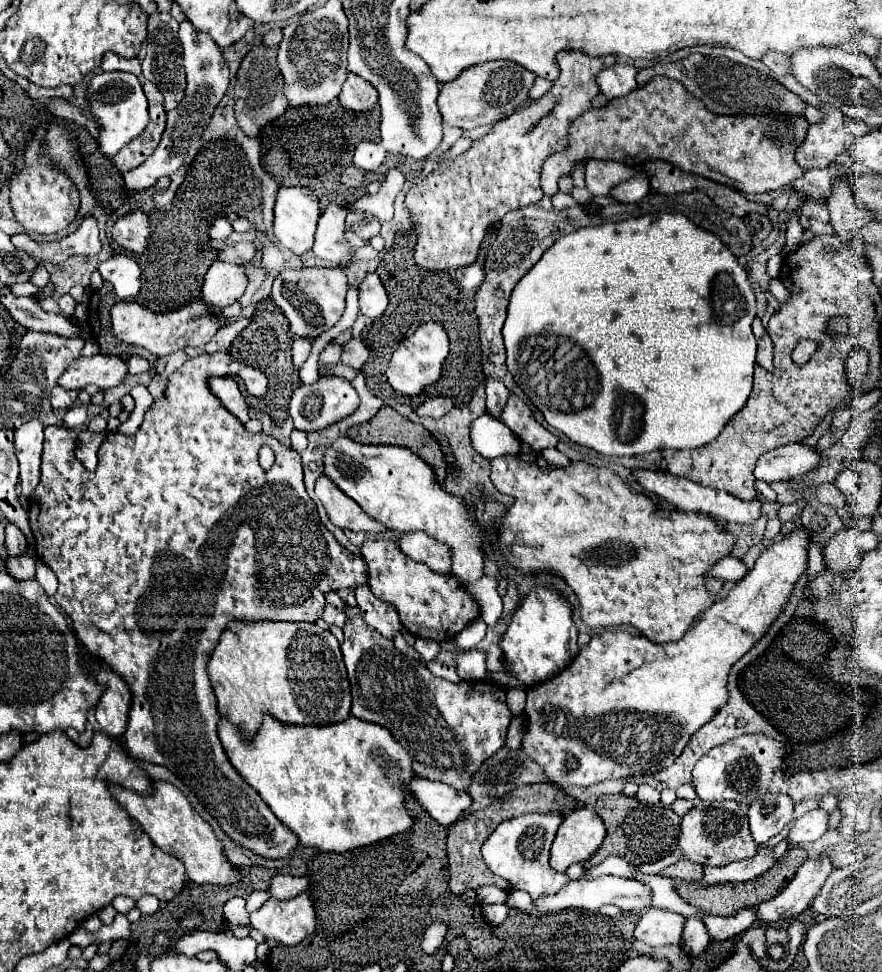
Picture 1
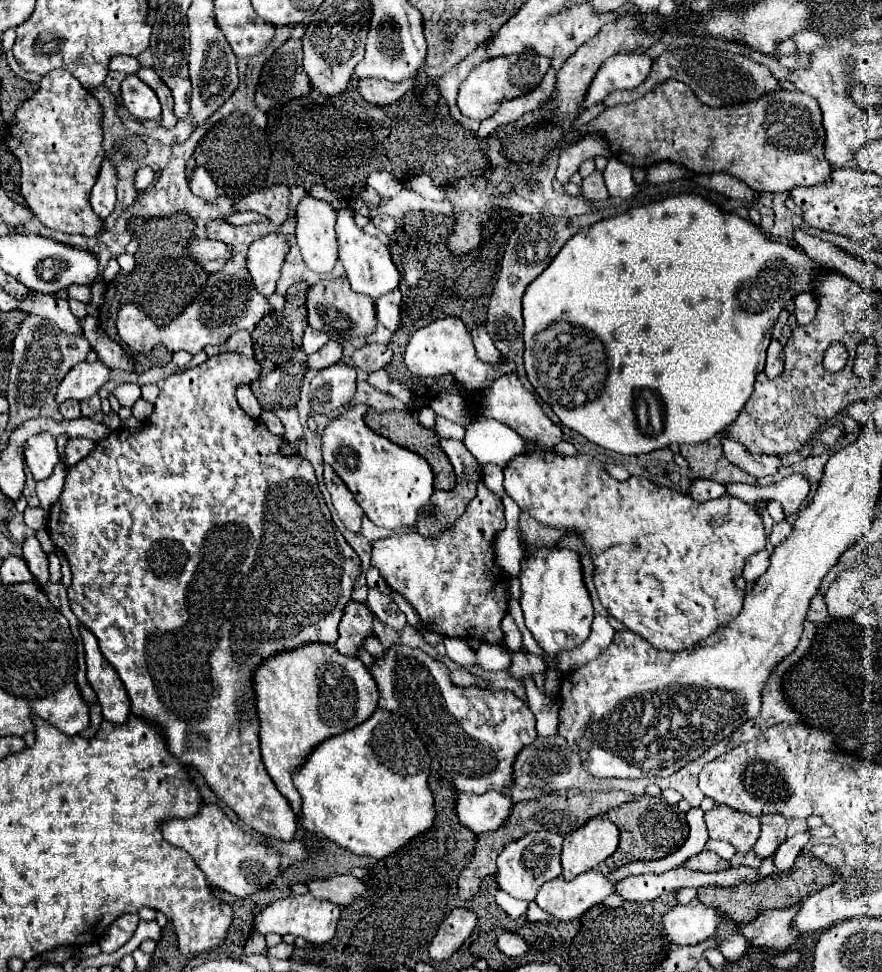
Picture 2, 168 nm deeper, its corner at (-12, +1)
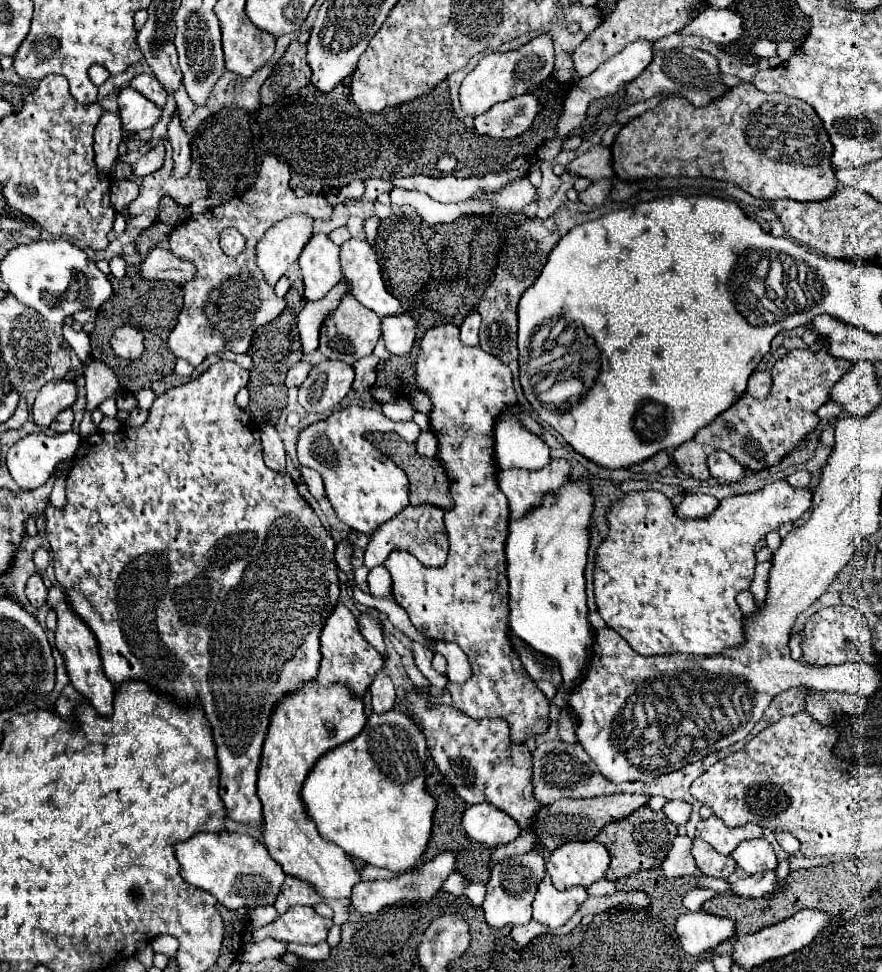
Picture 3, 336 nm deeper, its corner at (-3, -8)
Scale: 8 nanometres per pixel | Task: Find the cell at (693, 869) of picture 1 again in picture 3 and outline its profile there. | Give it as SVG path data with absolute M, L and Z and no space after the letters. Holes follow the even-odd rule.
M703 840L693 842L693 858L697 860L697 866L703 874L707 876L717 876L717 878L729 878L731 872L735 870L735 860L729 856L719 854L715 848L711 848Z

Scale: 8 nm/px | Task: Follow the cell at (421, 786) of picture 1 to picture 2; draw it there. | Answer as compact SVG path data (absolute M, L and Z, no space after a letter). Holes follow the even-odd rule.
M488 791L482 795L458 793L456 815L458 821L462 821L462 825L466 825L478 835L500 829L508 821L512 807L512 799L496 791Z

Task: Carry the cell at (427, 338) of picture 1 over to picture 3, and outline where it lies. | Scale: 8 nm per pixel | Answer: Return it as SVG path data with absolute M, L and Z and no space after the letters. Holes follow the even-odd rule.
M441 324L441 326L435 326L435 328L429 328L425 332L425 336L421 338L421 344L419 344L419 356L415 360L415 380L417 380L417 386L427 392L431 396L431 402L433 402L433 410L431 410L431 428L433 432L437 434L437 440L439 440L439 460L451 480L451 496L455 498L455 506L451 510L445 512L445 526L447 526L447 532L449 532L449 556L447 556L447 562L445 566L441 568L427 568L427 566L421 566L421 562L409 554L407 550L393 550L387 560L383 562L383 566L389 570L391 578L393 578L393 598L397 600L399 606L403 606L409 614L409 620L413 622L413 626L425 634L427 638L433 638L433 640L441 640L441 642L455 642L467 656L469 656L469 662L471 662L471 670L473 670L473 676L465 682L465 684L449 684L449 690L451 690L451 696L453 696L453 706L461 712L465 712L467 716L471 718L505 718L511 726L511 740L513 742L523 742L527 740L529 736L535 736L535 734L541 734L547 730L547 716L549 716L549 700L545 698L545 694L533 684L533 680L527 676L527 672L523 670L521 662L519 662L519 656L517 652L513 650L513 646L509 644L509 638L507 638L507 630L509 630L509 622L507 622L507 616L509 616L509 606L507 606L507 576L505 576L505 540L507 540L507 526L509 526L509 502L505 498L505 494L499 490L497 486L497 470L495 470L495 458L493 458L493 428L495 428L495 418L503 412L503 408L509 408L513 404L517 404L517 396L515 396L515 388L513 388L513 380L511 380L511 370L509 366L487 354L485 350L481 350L479 346L471 348L471 346L465 346L461 340L459 340L459 328L453 326L453 324Z

